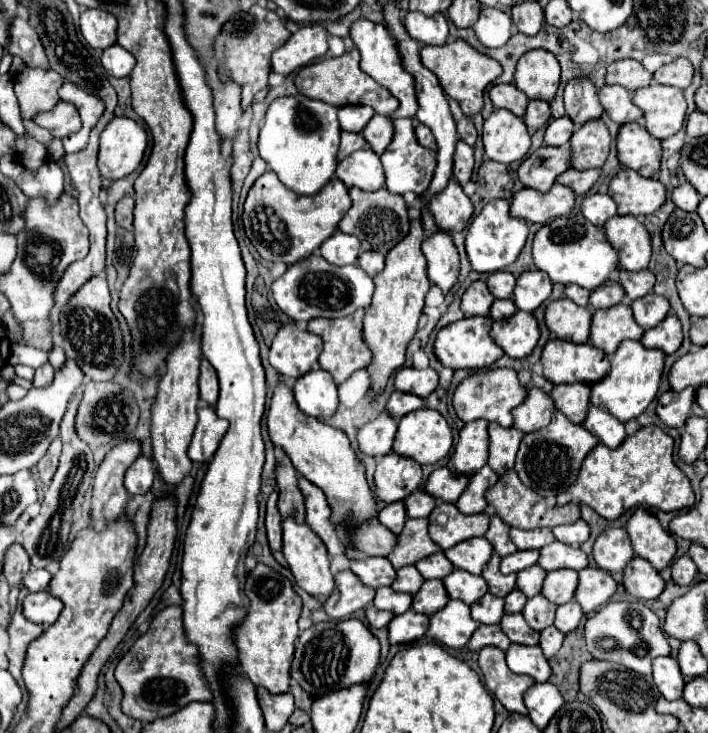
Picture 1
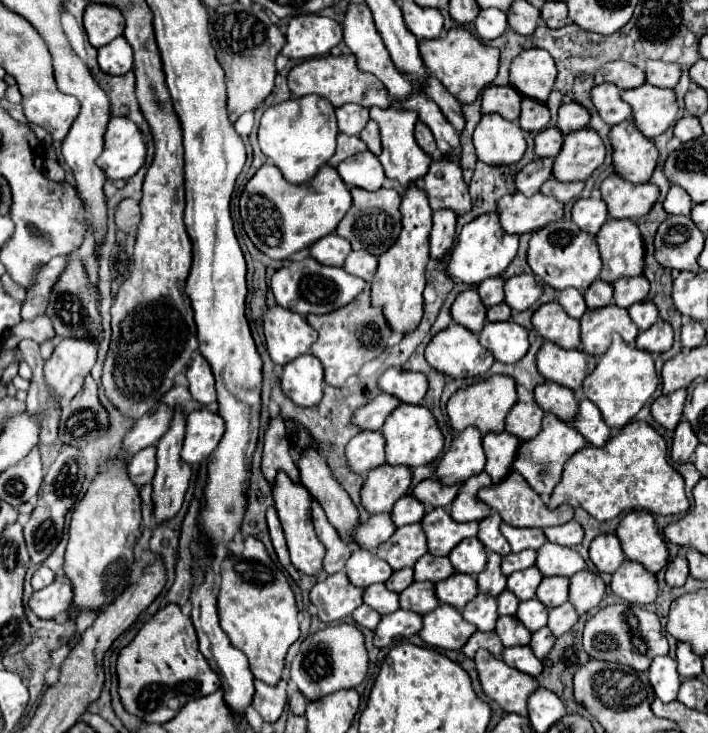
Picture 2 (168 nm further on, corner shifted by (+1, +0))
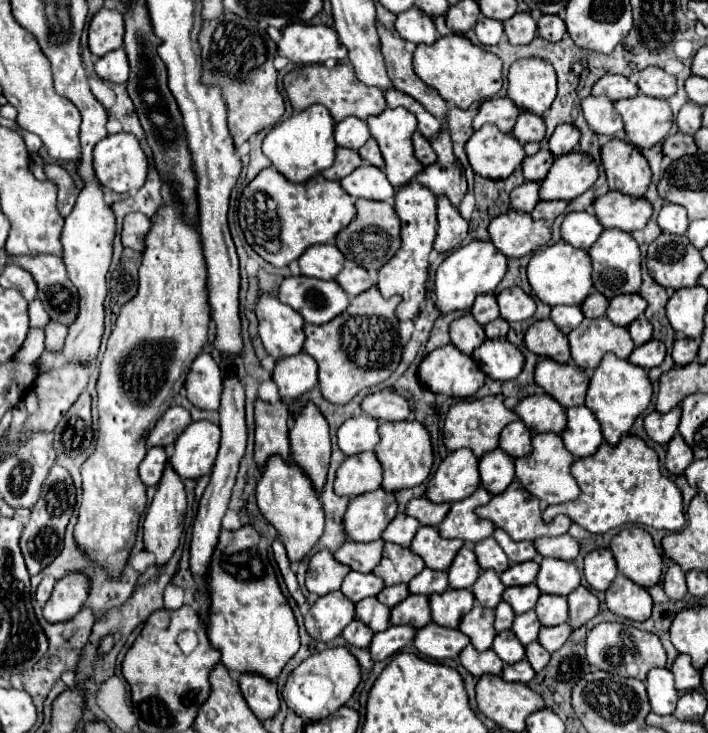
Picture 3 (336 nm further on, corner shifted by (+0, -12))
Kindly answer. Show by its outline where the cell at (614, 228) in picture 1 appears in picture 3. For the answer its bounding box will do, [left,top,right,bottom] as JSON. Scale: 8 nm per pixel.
[588,230,640,300]

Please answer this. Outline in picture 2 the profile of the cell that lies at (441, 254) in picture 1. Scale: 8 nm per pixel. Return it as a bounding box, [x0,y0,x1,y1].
[431,210,457,258]

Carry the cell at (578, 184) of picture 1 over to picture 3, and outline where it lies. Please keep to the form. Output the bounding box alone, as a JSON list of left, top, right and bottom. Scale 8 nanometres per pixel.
[532,200,568,224]

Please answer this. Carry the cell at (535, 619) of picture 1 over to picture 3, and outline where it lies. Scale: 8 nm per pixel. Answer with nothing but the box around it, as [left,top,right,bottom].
[512,610,542,646]

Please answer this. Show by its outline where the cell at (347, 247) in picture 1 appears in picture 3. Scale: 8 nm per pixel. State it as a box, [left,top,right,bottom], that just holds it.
[298,244,344,280]

